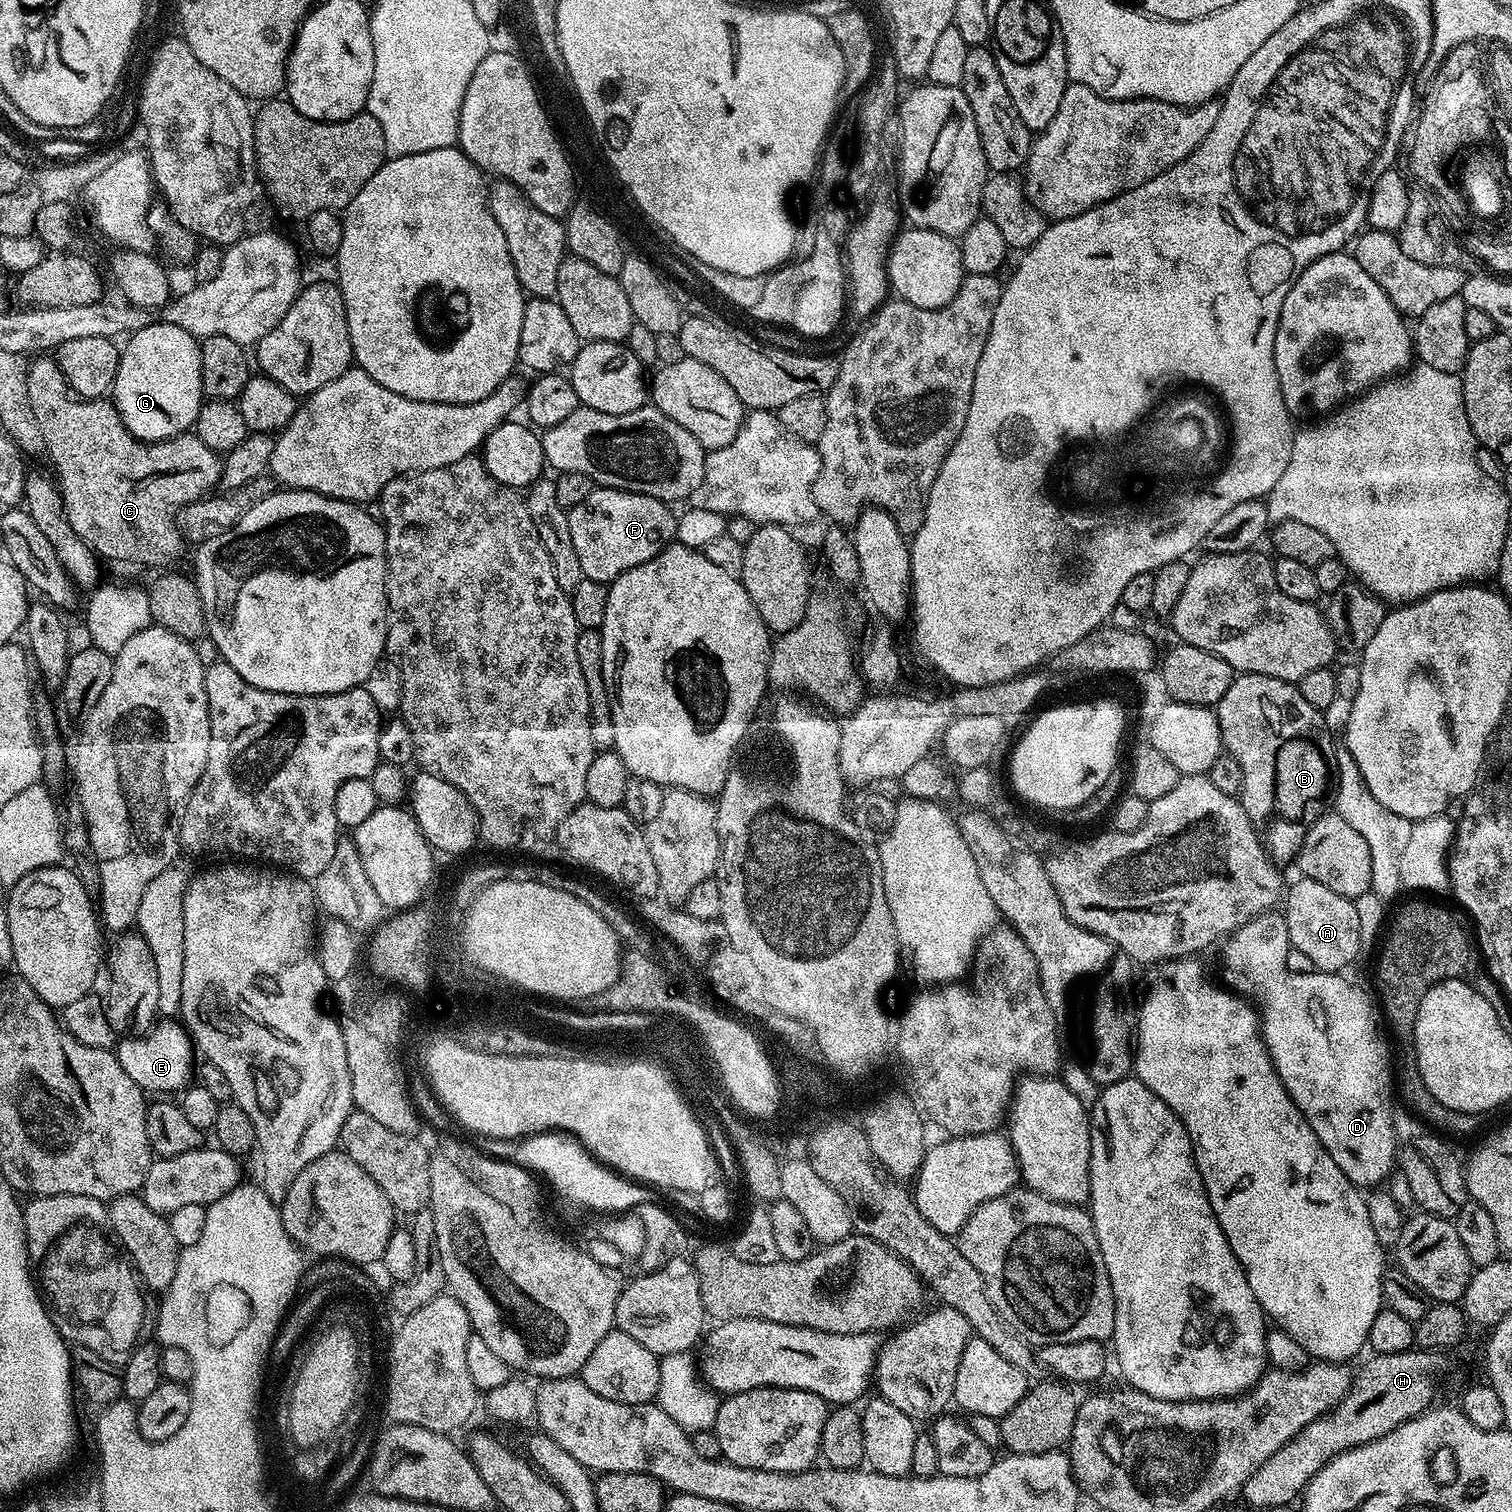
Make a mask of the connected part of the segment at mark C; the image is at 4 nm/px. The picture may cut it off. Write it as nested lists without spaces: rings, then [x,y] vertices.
[[[55,359],[33,360],[36,361],[28,364],[30,406],[42,430],[44,452],[56,466],[54,476],[74,534],[85,540],[97,557],[105,561],[129,560],[132,564],[156,568],[159,564],[168,564],[178,559],[180,551],[186,548],[178,523],[180,512],[187,504],[207,497],[219,485],[221,453],[210,450],[210,446],[206,446],[206,442],[199,440],[195,434],[171,436],[168,440],[155,442],[134,438],[126,430],[111,399],[81,398],[69,388]]]

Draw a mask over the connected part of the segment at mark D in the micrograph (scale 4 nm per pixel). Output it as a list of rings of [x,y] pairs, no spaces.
[[[1275,911],[1263,912],[1247,920],[1223,941],[1222,947],[1228,980],[1233,984],[1229,985],[1258,1009],[1264,1044],[1268,1047],[1272,1065],[1290,1098],[1298,1110],[1302,1110],[1314,1134],[1318,1134],[1318,1142],[1322,1142],[1330,1158],[1338,1162],[1338,1170],[1342,1170],[1357,1188],[1372,1190],[1383,1185],[1380,1183],[1398,1164],[1396,1124],[1392,1121],[1394,1072],[1388,1069],[1388,1044],[1380,1033],[1377,1009],[1376,1012],[1372,1009],[1367,994],[1355,988],[1344,974],[1319,970],[1291,972],[1288,969],[1288,927],[1283,915]]]

